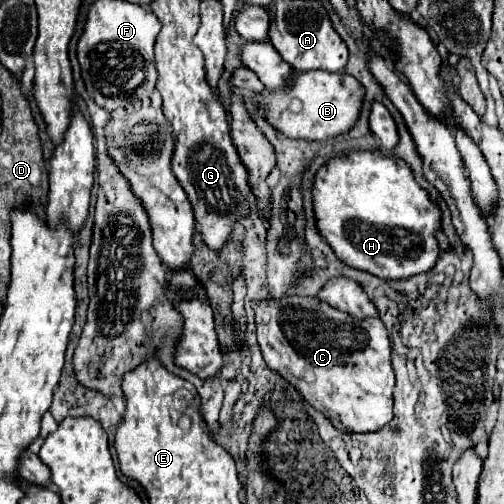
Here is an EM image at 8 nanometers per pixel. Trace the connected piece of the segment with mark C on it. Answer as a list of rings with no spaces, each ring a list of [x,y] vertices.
[[[350,278],[328,280],[318,298],[294,294],[280,300],[264,298],[252,302],[262,356],[268,368],[288,380],[336,430],[376,432],[392,420],[394,404],[388,332],[380,318],[368,318],[376,316],[376,306],[368,300],[360,284]]]

